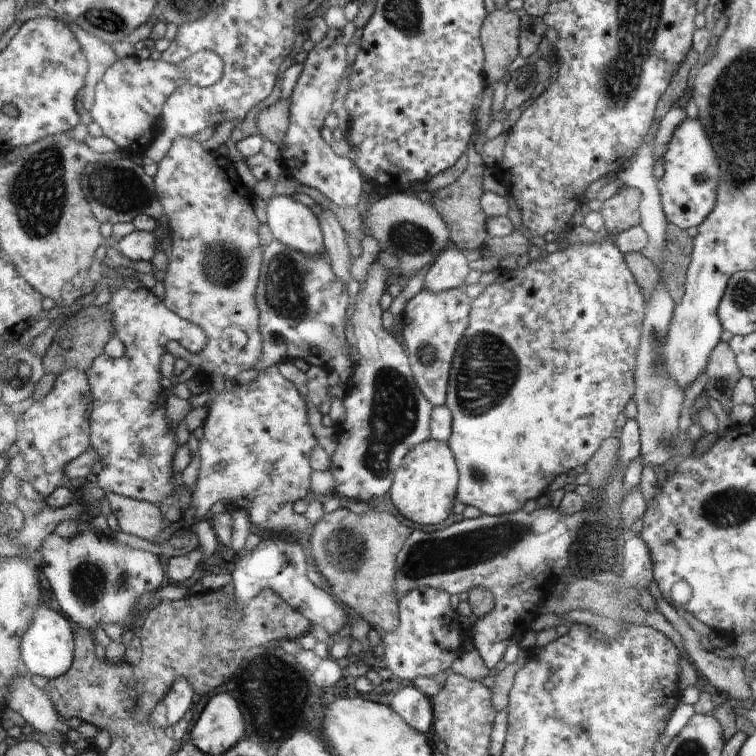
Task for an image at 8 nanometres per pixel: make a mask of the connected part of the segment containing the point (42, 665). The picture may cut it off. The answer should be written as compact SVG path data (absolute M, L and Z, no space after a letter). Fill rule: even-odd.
M49 607L40 608L23 633L21 654L24 668L30 673L52 680L64 677L73 668L77 641L73 630L73 622L64 615L61 612L55 612Z

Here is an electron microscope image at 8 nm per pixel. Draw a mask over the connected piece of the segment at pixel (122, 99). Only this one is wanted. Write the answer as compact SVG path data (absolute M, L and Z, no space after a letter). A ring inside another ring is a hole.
M199 51L177 61L140 60L138 56L119 59L98 84L92 117L106 137L130 157L147 159L147 153L162 132L162 114L169 99L185 85L208 87L223 74L222 60L209 51Z

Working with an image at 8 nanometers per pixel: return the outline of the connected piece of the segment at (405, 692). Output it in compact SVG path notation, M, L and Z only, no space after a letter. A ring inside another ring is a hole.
M406 686L402 690L398 690L392 700L390 700L389 708L405 722L409 728L416 730L422 735L426 735L428 730L432 728L432 720L436 720L432 716L432 708L430 700L420 689L412 686Z

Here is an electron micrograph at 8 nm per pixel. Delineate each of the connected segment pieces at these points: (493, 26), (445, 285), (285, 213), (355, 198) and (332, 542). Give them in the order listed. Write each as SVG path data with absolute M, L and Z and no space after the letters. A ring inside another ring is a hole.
M500 6L485 20L481 31L482 45L485 46L485 72L490 83L500 81L506 68L518 56L518 16Z
M452 244L447 246L437 257L435 264L424 270L424 290L439 294L466 286L465 283L469 281L469 263L465 255L465 252L456 249Z
M276 194L267 203L267 224L274 240L312 259L325 252L319 220L310 208Z
M330 29L321 42L314 44L303 63L304 70L290 96L289 126L280 147L274 155L280 158L283 175L296 180L300 185L318 190L338 207L358 207L363 192L363 178L350 158L334 154L334 150L322 140L318 124L324 124L328 110L336 99L337 85L349 66L346 61L347 45L340 30ZM285 145L286 148L283 148Z
M380 505L378 510L367 514L358 514L341 507L330 514L323 514L305 545L305 548L312 548L310 554L316 559L318 568L322 568L322 572L326 572L326 578L332 582L335 597L349 610L356 611L381 634L395 630L400 624L400 599L394 595L394 578L398 573L398 556L401 555L406 540L414 533L414 524L410 524L410 520L402 519L402 516L394 516L394 512L387 512Z

